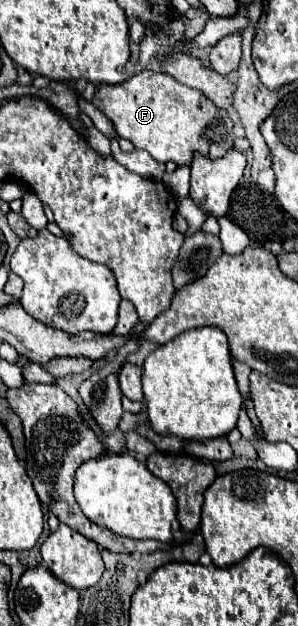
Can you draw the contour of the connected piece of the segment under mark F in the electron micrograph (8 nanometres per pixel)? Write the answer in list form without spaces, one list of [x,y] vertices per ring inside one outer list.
[[[142,70],[116,86],[100,84],[92,98],[92,104],[114,122],[120,138],[128,138],[134,144],[134,148],[138,148],[138,150],[148,150],[148,154],[158,162],[172,160],[178,166],[188,166],[192,162],[194,154],[202,154],[210,160],[216,160],[216,158],[222,158],[226,152],[230,152],[230,148],[234,146],[232,120],[226,114],[226,110],[214,106],[200,90],[188,88],[162,72]]]

